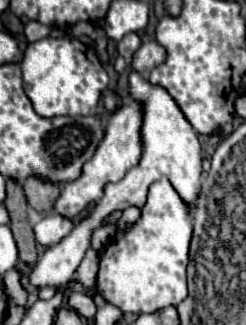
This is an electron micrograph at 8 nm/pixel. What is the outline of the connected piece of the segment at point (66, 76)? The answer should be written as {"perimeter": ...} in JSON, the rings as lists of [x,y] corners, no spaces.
{"perimeter":[[[42,38],[28,44],[22,58],[24,92],[38,116],[90,116],[102,90],[108,86],[108,74],[96,52],[78,38]]]}

